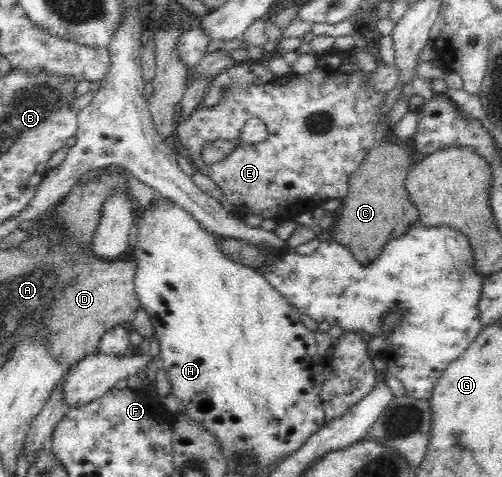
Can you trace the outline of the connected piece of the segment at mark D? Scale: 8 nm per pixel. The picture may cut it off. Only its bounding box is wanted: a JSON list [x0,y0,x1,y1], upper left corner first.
[47,258,141,369]

